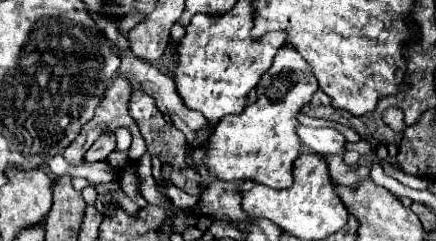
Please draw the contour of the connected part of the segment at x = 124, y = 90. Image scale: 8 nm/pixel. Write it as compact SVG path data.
M118 75L118 77L114 77L114 81L112 81L110 89L106 91L106 97L104 97L102 105L96 109L94 119L92 119L90 123L86 123L86 129L82 129L82 133L78 135L78 139L74 139L74 141L72 141L72 145L64 151L64 157L66 157L66 161L68 161L68 163L82 163L84 153L86 153L86 151L90 149L90 145L92 145L92 143L94 143L94 141L102 135L102 131L106 131L106 129L116 131L116 129L120 129L120 127L126 127L126 129L132 133L133 140L135 140L135 148L129 148L130 158L134 161L138 161L142 155L146 153L147 149L144 138L140 133L140 129L138 129L138 125L136 125L136 121L132 119L132 115L130 115L130 111L128 111L130 95L132 95L132 87L130 87L128 77L126 77L126 75Z

